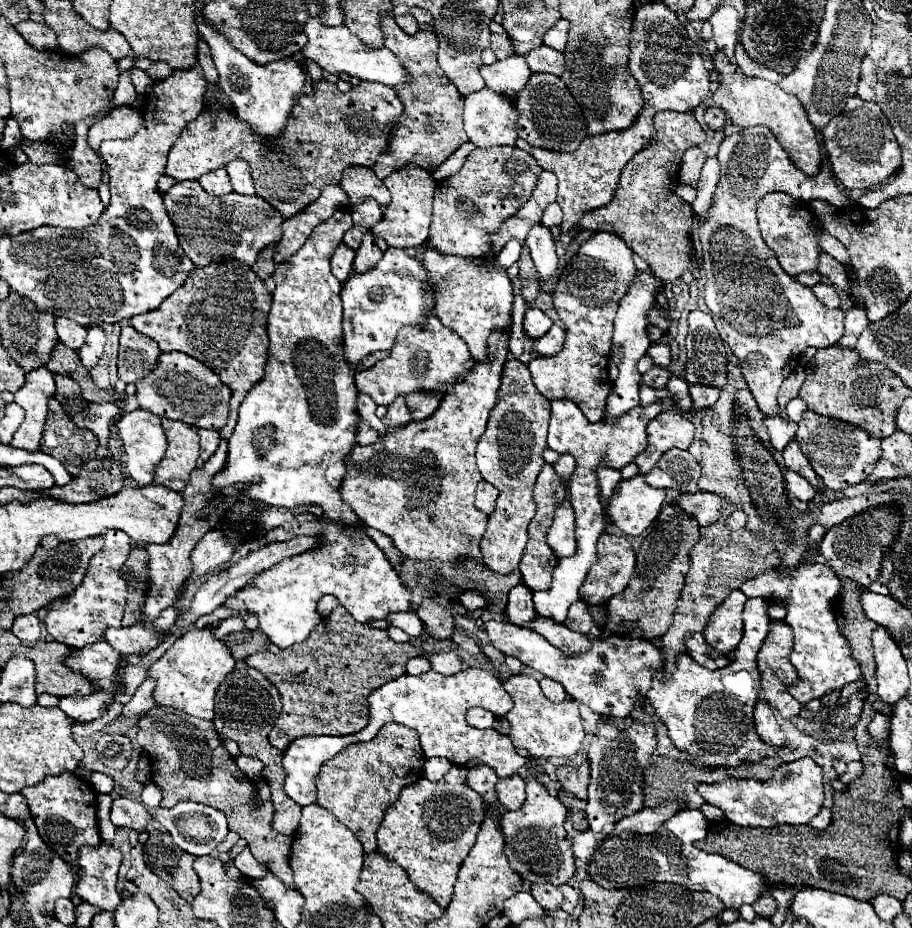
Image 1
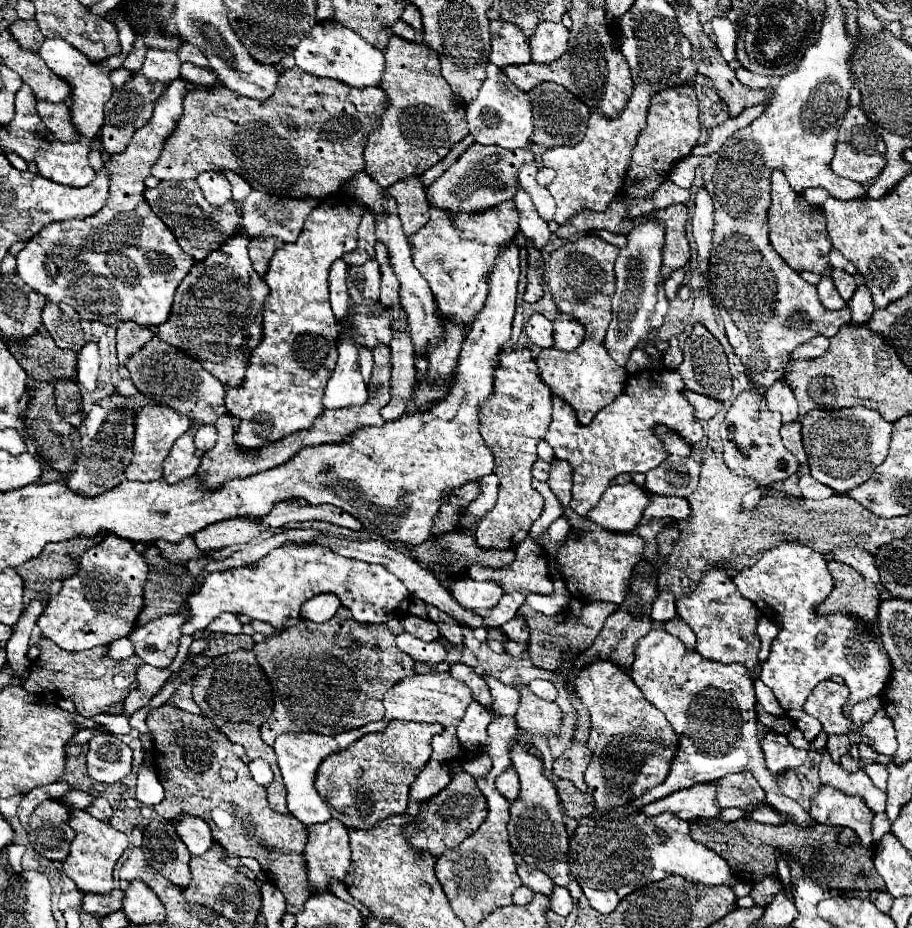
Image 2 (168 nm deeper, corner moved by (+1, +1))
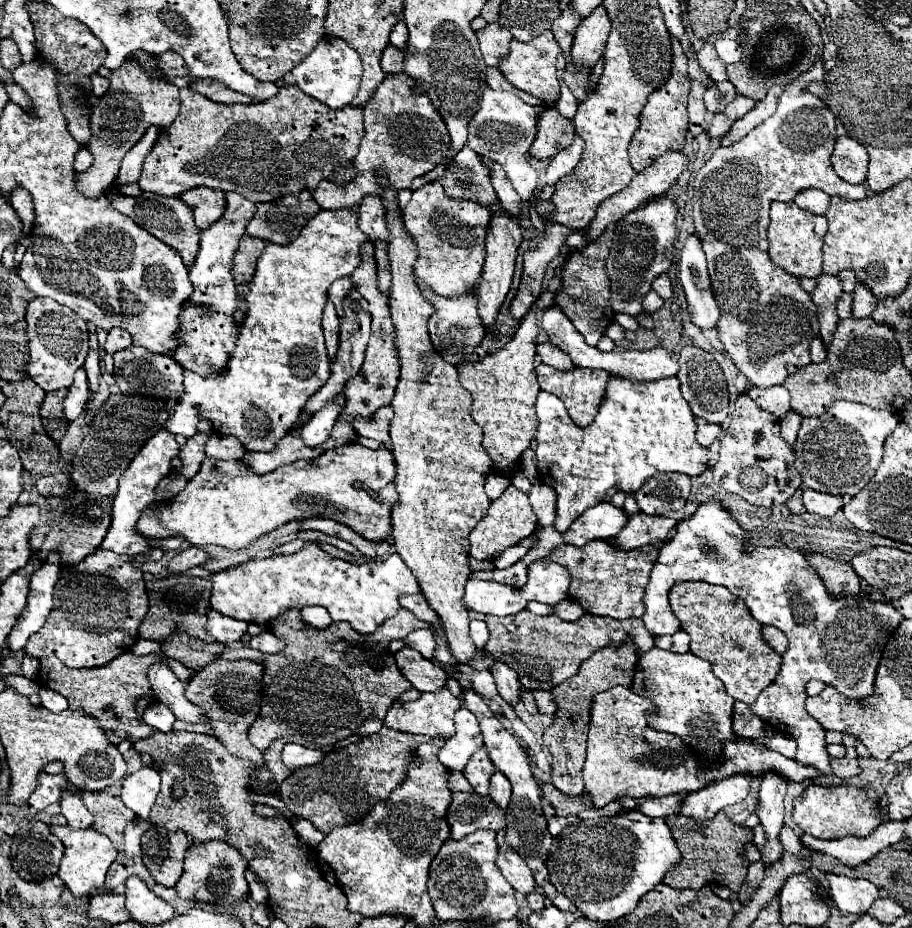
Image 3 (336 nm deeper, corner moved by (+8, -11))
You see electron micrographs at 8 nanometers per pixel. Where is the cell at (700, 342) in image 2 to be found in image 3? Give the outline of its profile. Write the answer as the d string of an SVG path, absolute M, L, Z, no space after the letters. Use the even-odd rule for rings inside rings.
M682 347L680 351L680 371L676 375L680 379L680 389L684 399L688 401L692 413L696 417L706 419L708 423L722 425L728 417L728 385L718 361L700 347Z

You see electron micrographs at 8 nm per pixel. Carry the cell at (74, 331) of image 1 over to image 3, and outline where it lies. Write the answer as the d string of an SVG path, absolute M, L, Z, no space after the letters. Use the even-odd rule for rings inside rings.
M36 297L28 303L26 311L26 333L28 333L28 349L30 361L26 371L30 379L42 387L44 391L58 391L70 387L74 381L76 369L84 365L88 353L88 327L86 321L80 319L70 307L64 307L48 297Z

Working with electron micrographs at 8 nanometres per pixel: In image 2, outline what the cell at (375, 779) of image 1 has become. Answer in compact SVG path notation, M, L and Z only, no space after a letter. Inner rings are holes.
M391 721L383 731L363 735L347 749L325 759L315 777L317 793L329 805L331 815L335 819L339 819L345 827L351 827L351 829L369 829L369 827L375 827L375 823L381 823L383 819L387 819L391 815L401 815L407 811L411 783L415 781L415 777L419 775L423 765L427 765L427 761L431 759L429 757L431 755L431 737L437 733L441 733L441 727L435 723L431 725L431 723L413 723L413 721L411 723Z

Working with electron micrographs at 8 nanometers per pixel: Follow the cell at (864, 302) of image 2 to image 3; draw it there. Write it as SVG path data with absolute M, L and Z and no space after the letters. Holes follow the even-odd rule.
M860 281L856 283L856 289L852 293L854 297L854 309L852 309L852 315L862 319L862 317L870 317L870 313L874 311L878 299L872 295L872 291L868 291L868 287L864 287Z

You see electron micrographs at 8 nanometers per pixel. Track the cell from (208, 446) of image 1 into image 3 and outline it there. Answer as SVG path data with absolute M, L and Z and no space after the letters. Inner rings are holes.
M196 433L194 437L190 437L190 439L186 441L186 445L180 447L180 455L178 455L178 459L182 461L182 471L180 471L180 475L182 475L186 481L190 481L190 479L198 473L200 463L202 463L202 459L206 457L206 453L204 453L206 441L208 441L208 435Z

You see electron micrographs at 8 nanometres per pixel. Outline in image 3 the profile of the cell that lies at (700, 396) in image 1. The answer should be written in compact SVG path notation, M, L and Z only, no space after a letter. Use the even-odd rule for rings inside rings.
M696 419L696 425L698 425L696 439L698 439L704 447L710 447L710 445L714 443L714 439L718 437L720 427L718 427L718 425L712 425L712 423L706 423L704 419Z

